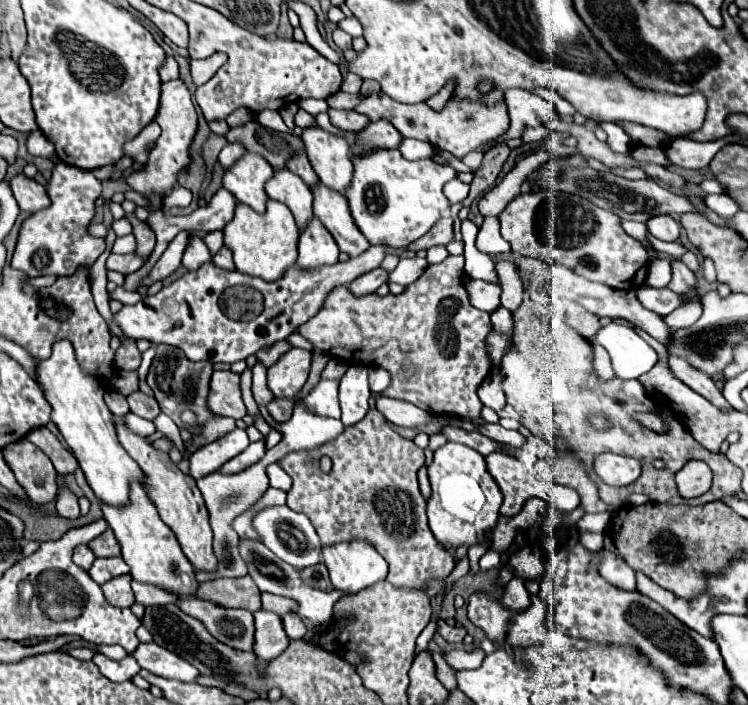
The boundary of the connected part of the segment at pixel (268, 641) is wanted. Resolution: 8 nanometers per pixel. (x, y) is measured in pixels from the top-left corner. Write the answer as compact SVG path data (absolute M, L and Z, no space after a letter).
M260 609L258 613L254 613L254 619L256 619L254 653L260 659L258 667L264 667L264 663L278 657L290 645L290 637L286 635L282 627L282 617L278 613Z

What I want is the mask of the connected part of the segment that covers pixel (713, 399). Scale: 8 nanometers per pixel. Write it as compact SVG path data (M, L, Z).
M670 355L670 361L668 361L670 369L674 371L674 375L678 375L678 379L688 385L692 391L696 391L698 395L702 395L704 399L708 399L710 403L714 403L718 409L722 411L732 411L732 405L724 399L724 395L720 393L720 389L716 387L716 383L702 371L690 367L684 359L678 359L674 355Z

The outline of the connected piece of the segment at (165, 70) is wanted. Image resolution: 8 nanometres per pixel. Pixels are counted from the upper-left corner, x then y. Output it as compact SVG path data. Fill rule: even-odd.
M168 57L166 59L166 63L162 65L162 71L160 71L160 77L162 77L162 81L172 81L172 79L178 79L180 77L178 63L174 61L174 57Z

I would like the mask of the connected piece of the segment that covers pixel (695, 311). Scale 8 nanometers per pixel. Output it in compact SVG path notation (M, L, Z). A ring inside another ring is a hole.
M694 293L692 299L690 299L686 305L674 309L670 315L666 315L664 321L666 321L666 325L668 325L672 331L676 331L676 329L682 329L682 327L690 327L694 321L698 321L700 315L702 315L700 297Z

